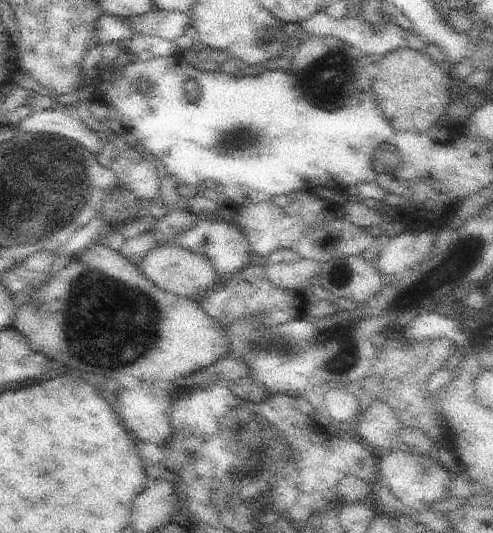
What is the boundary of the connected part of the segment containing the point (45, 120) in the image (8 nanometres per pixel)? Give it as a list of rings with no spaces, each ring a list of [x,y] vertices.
[[[57,108],[33,110],[21,119],[17,126],[21,132],[30,134],[44,133],[63,136],[78,143],[93,155],[97,154],[103,142],[75,115]]]

